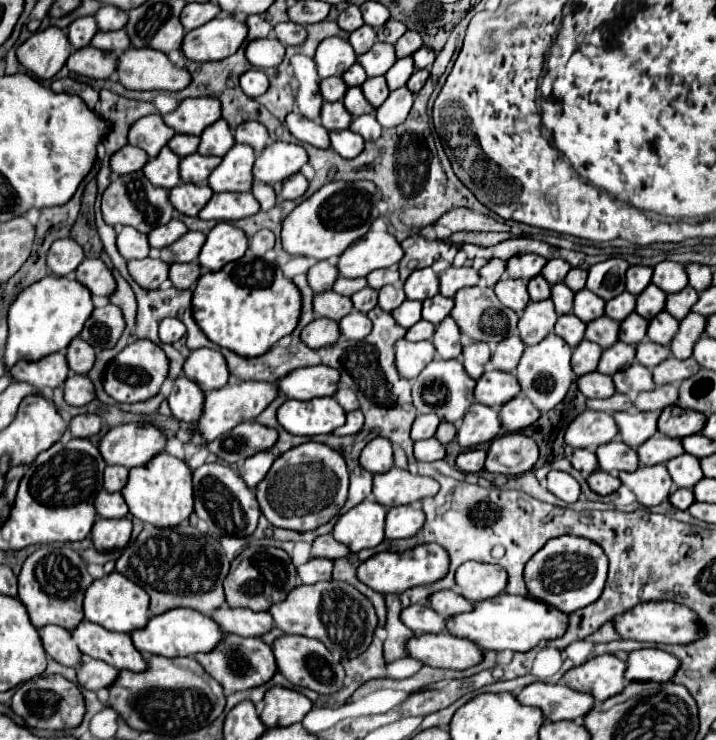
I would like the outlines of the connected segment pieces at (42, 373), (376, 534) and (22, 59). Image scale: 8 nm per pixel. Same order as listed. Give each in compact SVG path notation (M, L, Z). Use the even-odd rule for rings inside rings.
M51 353L43 357L41 361L31 363L19 363L11 369L11 375L15 381L25 381L37 389L43 387L59 387L69 375L69 367L65 361L65 353Z
M365 499L363 503L355 505L347 513L339 515L333 537L347 545L353 553L369 547L377 547L383 541L383 523L385 523L385 509L373 499Z
M59 27L33 33L17 47L19 63L39 79L53 79L71 55L71 43Z

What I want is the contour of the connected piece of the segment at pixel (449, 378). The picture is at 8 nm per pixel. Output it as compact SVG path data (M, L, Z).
M435 359L431 361L421 373L419 377L415 377L413 381L413 405L419 413L435 413L441 421L449 421L449 423L459 423L465 415L465 411L469 409L469 405L473 403L473 387L475 381L465 373L461 361L457 359Z

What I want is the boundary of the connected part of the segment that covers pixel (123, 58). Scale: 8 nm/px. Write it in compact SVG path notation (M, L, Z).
M129 47L123 51L117 59L117 75L127 89L179 91L191 83L187 69L179 69L155 49Z

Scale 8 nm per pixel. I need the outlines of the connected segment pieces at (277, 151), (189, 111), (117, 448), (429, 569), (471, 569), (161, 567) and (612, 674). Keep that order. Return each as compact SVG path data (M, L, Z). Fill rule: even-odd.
M275 141L257 155L253 177L261 183L275 185L295 175L305 163L307 163L307 151L301 145Z
M213 97L183 99L171 113L163 115L163 121L175 129L175 133L201 135L205 127L221 117L221 105Z
M125 423L109 429L99 441L99 453L107 465L123 465L127 469L145 465L155 453L165 449L161 431L147 423Z
M427 543L427 545L417 545L413 549L407 549L403 553L393 553L393 551L377 553L359 565L357 577L361 583L365 583L367 587L371 587L373 591L379 591L383 595L403 593L409 587L429 585L429 583L435 583L437 579L445 577L447 565L449 565L447 551L437 543Z
M465 561L455 573L455 581L461 595L467 601L475 603L475 601L483 601L499 595L505 589L507 573L499 565Z
M145 525L139 537L125 547L115 569L145 589L151 599L151 615L175 607L191 607L207 615L225 601L221 583L227 575L229 559L219 541L199 533L195 527L179 525L177 529L159 529L155 525Z
M599 655L583 665L571 667L561 681L575 691L593 695L595 701L601 703L623 691L625 667L625 661L617 659L615 655Z

